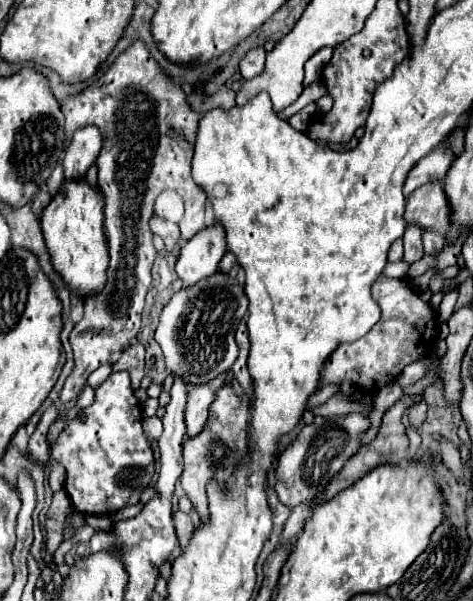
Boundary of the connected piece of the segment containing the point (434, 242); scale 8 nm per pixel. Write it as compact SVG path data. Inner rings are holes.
M433 229L423 231L423 247L427 253L437 253L443 245L445 245L445 237L439 231L437 233Z

